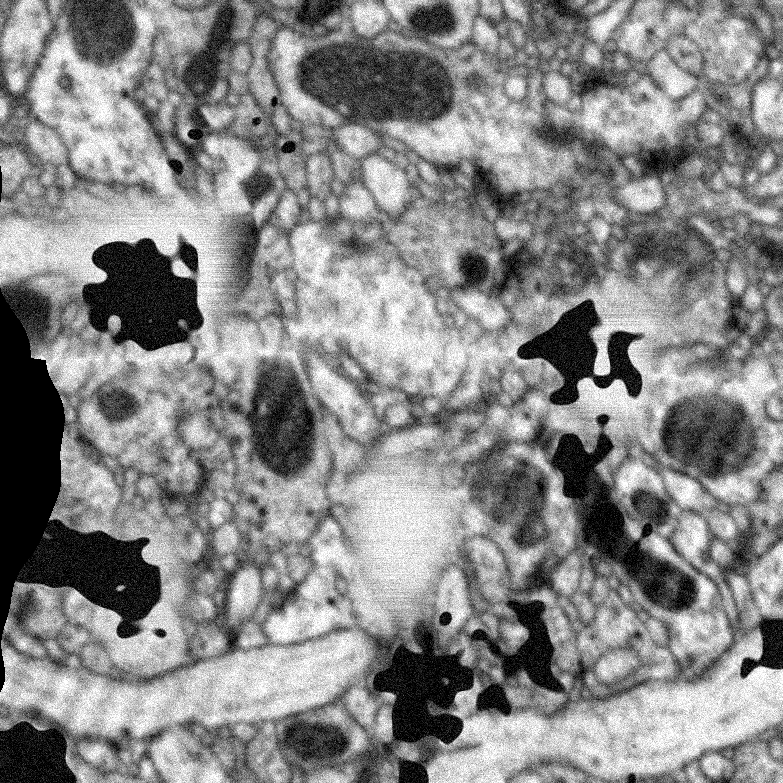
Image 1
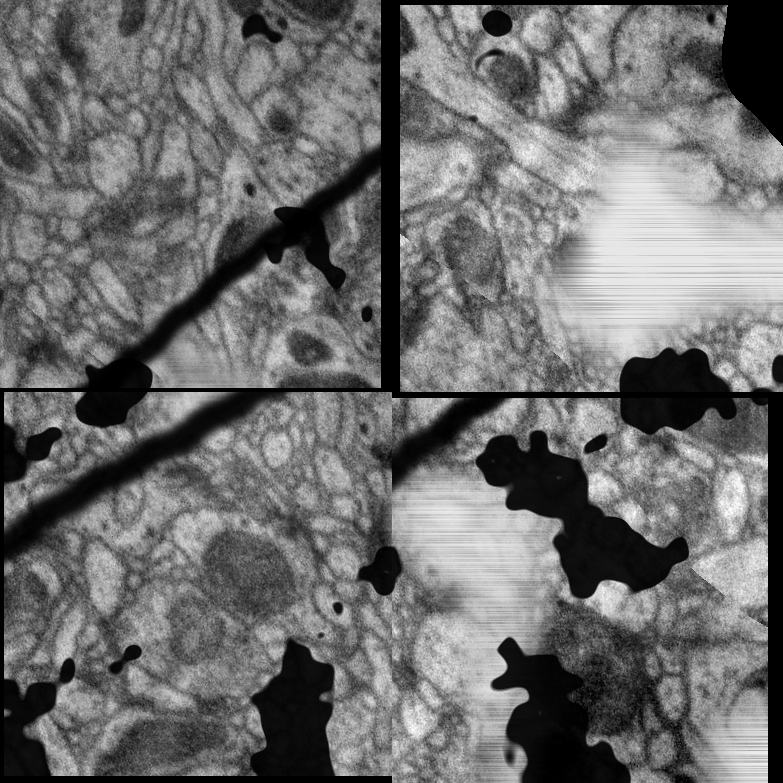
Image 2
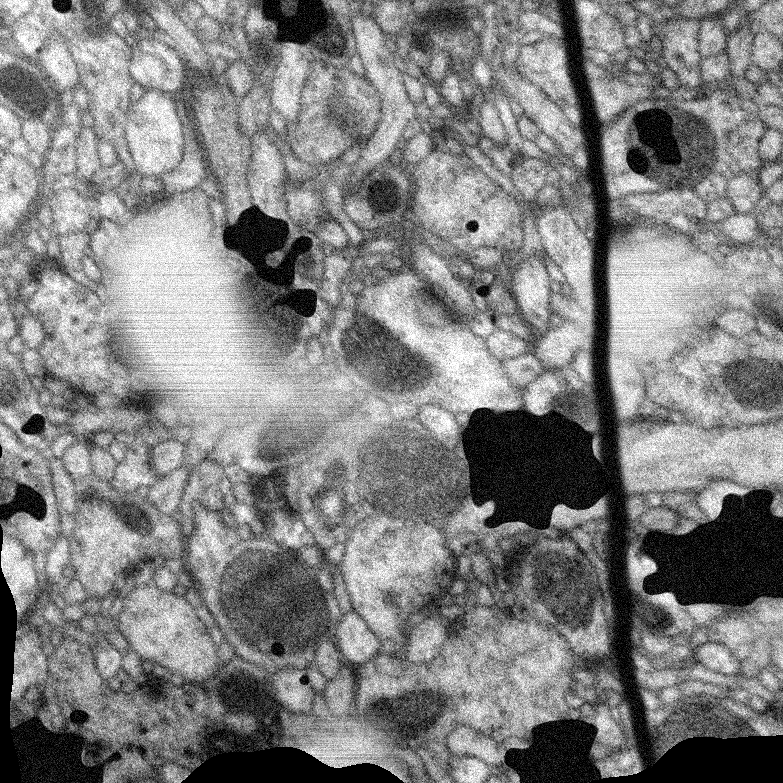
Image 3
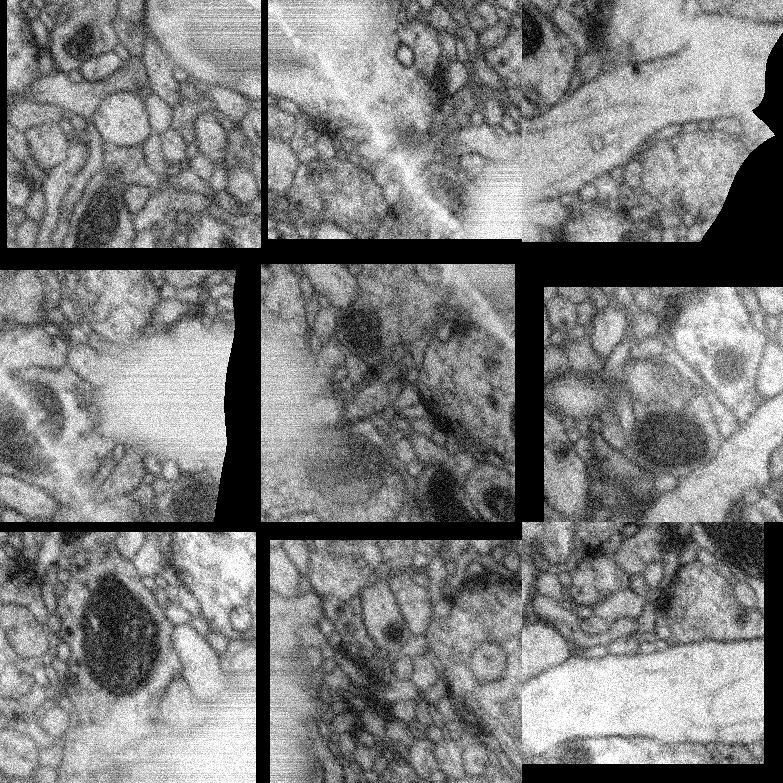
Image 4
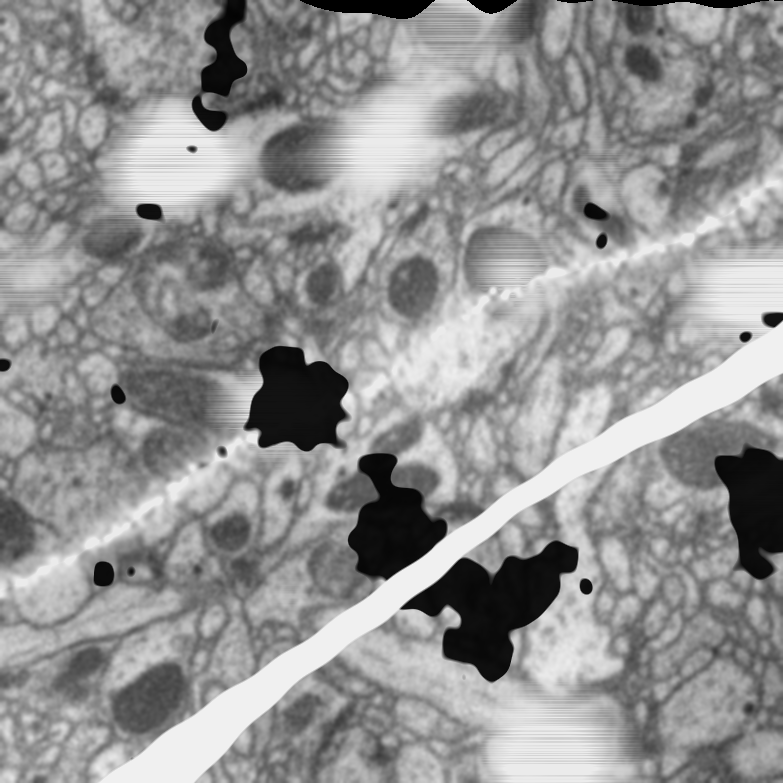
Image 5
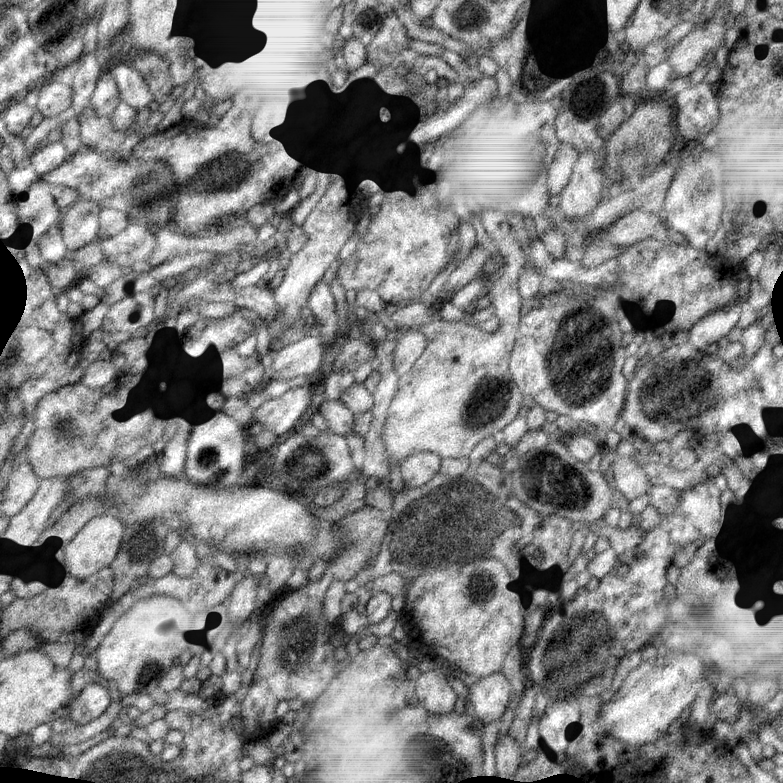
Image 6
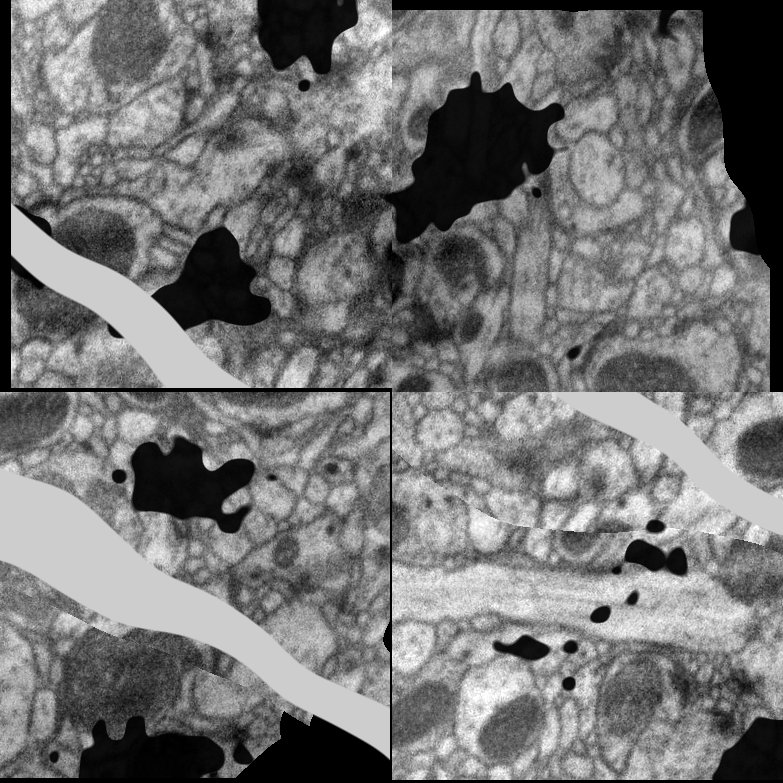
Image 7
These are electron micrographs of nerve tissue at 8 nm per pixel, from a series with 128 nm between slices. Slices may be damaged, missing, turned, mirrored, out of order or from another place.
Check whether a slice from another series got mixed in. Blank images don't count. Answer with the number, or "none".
none

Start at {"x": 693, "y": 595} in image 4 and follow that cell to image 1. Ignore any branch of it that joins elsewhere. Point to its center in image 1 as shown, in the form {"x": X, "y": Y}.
{"x": 615, "y": 625}

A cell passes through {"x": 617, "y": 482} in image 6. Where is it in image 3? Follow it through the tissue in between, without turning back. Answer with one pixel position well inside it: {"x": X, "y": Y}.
{"x": 209, "y": 427}

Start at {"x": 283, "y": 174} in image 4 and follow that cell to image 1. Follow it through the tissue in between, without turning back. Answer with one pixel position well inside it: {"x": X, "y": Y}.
{"x": 384, "y": 179}

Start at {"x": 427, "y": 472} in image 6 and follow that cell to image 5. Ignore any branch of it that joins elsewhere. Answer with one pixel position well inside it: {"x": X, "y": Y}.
{"x": 413, "y": 616}

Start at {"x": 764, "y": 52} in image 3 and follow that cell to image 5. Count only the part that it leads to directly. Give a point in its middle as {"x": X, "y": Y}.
{"x": 47, "y": 139}

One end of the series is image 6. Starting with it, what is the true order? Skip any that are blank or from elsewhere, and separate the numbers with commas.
6, 3, 7, 2, 5, 1, 4

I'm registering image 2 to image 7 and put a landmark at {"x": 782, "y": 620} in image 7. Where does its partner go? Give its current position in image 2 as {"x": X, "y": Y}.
{"x": 711, "y": 611}

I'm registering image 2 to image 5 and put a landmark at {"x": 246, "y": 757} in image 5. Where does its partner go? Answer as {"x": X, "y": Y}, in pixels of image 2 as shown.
{"x": 528, "y": 288}

